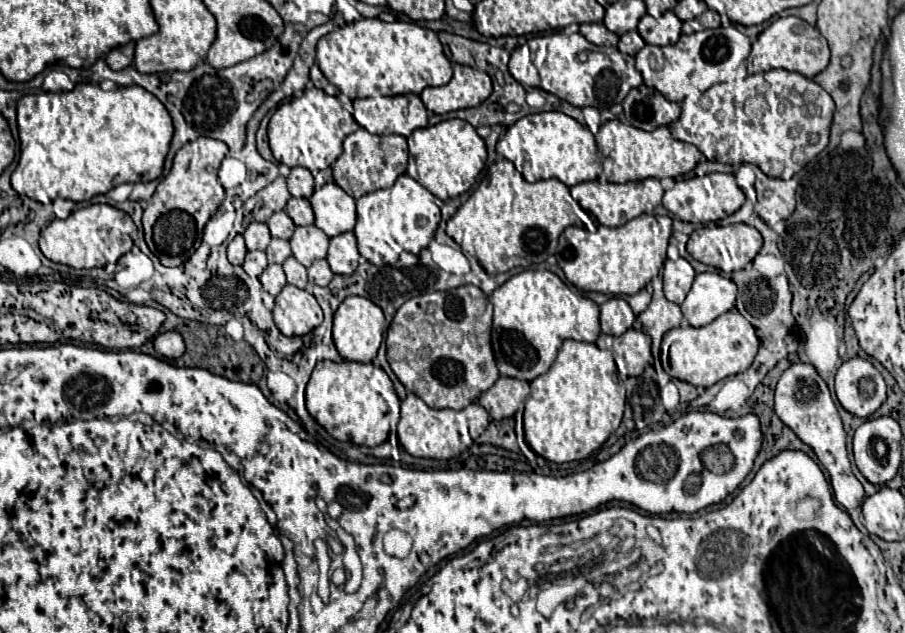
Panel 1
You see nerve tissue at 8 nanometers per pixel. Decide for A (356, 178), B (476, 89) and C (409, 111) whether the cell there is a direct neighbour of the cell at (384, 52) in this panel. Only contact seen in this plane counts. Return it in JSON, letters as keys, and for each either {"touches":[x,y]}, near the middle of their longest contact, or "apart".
{"A":"apart","B":{"touches":[441,84]},"C":{"touches":[395,94]}}

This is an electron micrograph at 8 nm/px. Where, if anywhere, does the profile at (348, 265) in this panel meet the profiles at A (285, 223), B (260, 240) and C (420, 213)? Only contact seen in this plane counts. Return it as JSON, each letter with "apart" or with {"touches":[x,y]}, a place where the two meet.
{"A":"apart","B":"apart","C":{"touches":[356,243]}}

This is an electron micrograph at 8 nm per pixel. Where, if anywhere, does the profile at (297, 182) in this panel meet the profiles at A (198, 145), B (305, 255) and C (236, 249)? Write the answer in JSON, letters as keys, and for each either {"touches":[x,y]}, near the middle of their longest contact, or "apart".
{"A":"apart","B":"apart","C":"apart"}

